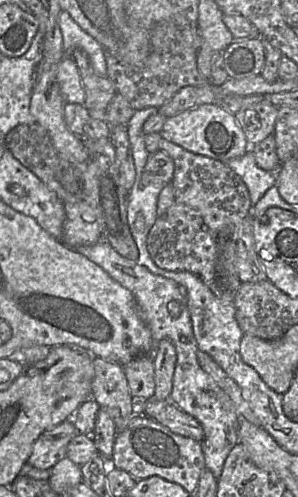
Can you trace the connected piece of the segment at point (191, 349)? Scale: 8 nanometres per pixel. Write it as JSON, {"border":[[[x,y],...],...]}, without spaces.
{"border":[[[99,240],[93,245],[79,246],[74,250],[98,265],[112,279],[133,294],[140,318],[149,329],[156,344],[167,339],[175,347],[176,362],[170,399],[202,426],[204,437],[200,443],[205,459],[205,468],[218,479],[229,452],[238,443],[237,414],[227,394],[198,363],[197,351],[199,349],[193,334],[188,308],[186,303],[181,302],[179,285],[171,279],[151,273],[137,262],[121,256],[105,240]]]}

